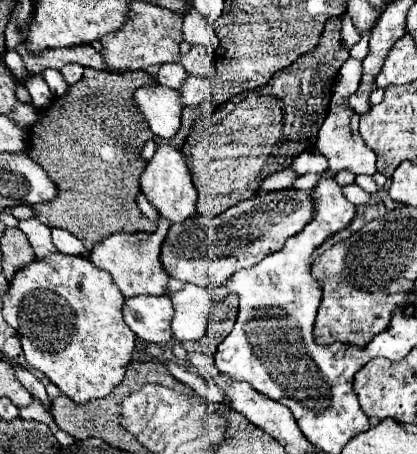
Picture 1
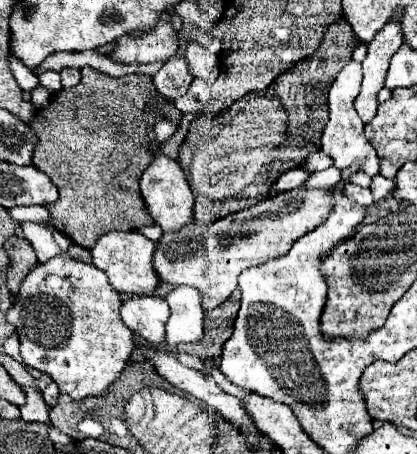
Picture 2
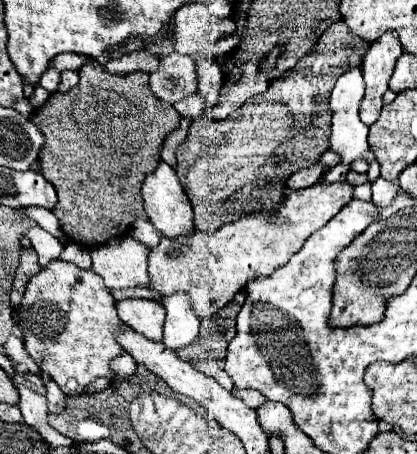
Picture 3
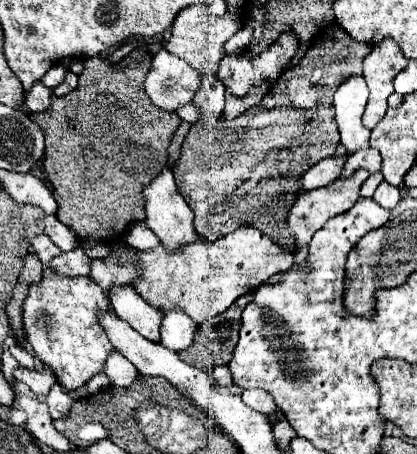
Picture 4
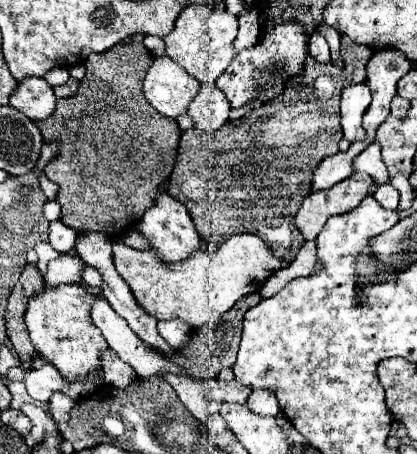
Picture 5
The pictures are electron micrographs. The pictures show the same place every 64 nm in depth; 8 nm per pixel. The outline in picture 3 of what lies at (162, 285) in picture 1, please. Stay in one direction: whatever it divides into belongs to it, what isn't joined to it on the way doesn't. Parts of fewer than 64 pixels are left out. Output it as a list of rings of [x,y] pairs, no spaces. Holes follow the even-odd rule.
[[[112,236],[108,242],[92,248],[92,270],[98,272],[110,290],[142,288],[150,284],[148,276],[150,248],[132,236]]]

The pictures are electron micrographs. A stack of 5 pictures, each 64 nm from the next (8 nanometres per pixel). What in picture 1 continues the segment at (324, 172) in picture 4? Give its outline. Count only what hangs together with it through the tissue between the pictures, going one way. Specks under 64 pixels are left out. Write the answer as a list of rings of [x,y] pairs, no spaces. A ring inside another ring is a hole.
[[[290,168],[286,170],[280,170],[280,172],[274,172],[266,178],[260,180],[258,184],[258,192],[264,194],[264,192],[274,192],[274,190],[282,190],[282,188],[292,188],[292,182],[298,174],[294,174]]]

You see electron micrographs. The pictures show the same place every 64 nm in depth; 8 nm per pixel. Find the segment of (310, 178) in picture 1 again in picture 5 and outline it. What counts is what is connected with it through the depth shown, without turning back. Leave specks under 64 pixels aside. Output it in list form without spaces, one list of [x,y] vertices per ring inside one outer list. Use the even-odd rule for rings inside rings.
[[[370,144],[366,150],[362,150],[358,154],[352,162],[352,170],[354,172],[358,172],[358,170],[368,172],[379,185],[389,183],[388,171],[384,162],[382,162],[378,144]]]

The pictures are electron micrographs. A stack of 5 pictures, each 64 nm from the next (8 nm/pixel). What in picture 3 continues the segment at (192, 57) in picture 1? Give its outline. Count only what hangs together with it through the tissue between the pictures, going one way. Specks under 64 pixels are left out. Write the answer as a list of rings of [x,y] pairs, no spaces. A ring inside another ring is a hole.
[[[198,58],[196,60],[196,74],[198,74],[198,88],[206,98],[206,106],[210,108],[212,104],[218,104],[218,90],[224,80],[218,60]]]

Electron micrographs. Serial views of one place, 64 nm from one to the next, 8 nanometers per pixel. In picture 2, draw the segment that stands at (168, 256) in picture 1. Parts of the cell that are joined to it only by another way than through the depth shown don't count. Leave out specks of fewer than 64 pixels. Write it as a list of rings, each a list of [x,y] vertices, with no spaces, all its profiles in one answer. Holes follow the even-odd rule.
[[[294,188],[288,192],[272,194],[254,206],[240,212],[232,212],[212,224],[188,224],[178,232],[166,232],[154,252],[154,266],[162,282],[174,286],[188,284],[202,292],[202,304],[206,310],[222,304],[236,288],[238,274],[246,268],[258,266],[270,258],[282,256],[292,246],[292,240],[304,236],[320,224],[332,208],[332,198],[328,190]]]

